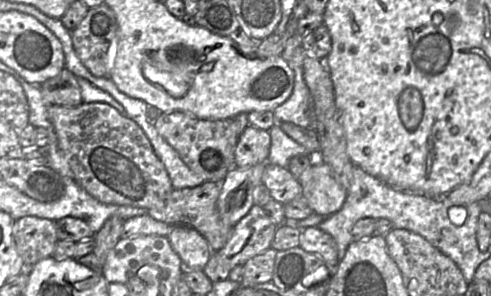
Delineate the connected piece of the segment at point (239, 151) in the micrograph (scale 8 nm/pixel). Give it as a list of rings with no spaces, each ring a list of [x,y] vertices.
[[[249,124],[240,134],[235,147],[235,167],[248,168],[259,163],[267,163],[270,145],[269,131]]]

